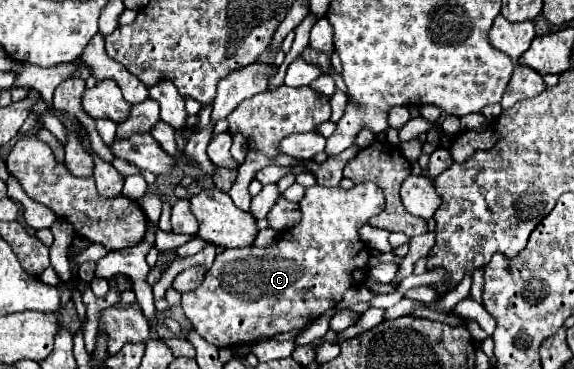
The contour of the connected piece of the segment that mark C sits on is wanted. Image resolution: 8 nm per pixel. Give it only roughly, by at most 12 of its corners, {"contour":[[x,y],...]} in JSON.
{"contour":[[375,183],[312,185],[270,247],[216,255],[182,309],[216,347],[332,309],[368,271]]}

